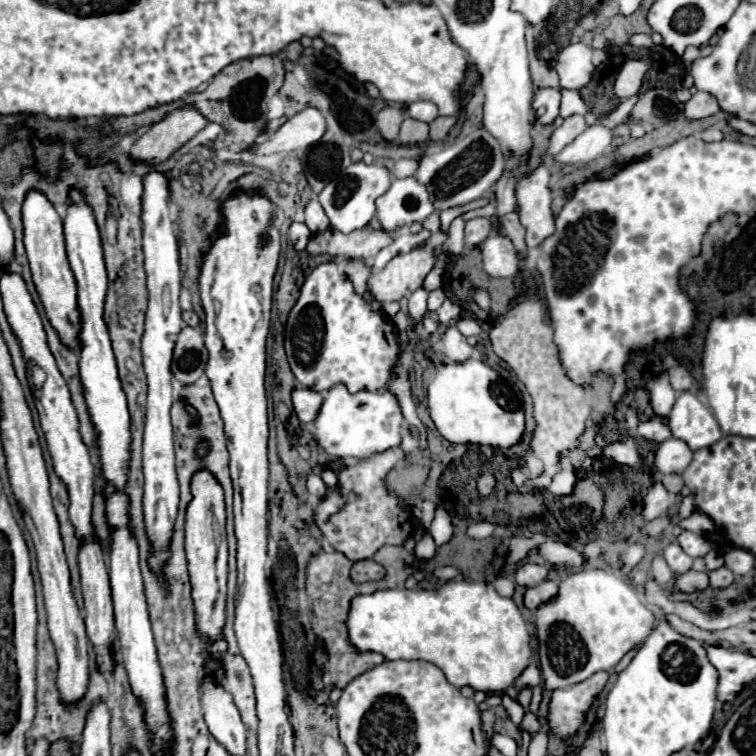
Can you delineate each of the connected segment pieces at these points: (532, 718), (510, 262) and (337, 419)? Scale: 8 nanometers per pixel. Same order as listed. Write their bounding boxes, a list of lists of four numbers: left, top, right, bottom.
[[521,712,541,738],[483,234,519,278],[315,384,403,458]]

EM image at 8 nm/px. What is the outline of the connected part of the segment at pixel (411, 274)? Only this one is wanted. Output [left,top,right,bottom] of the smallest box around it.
[367,232,445,302]

